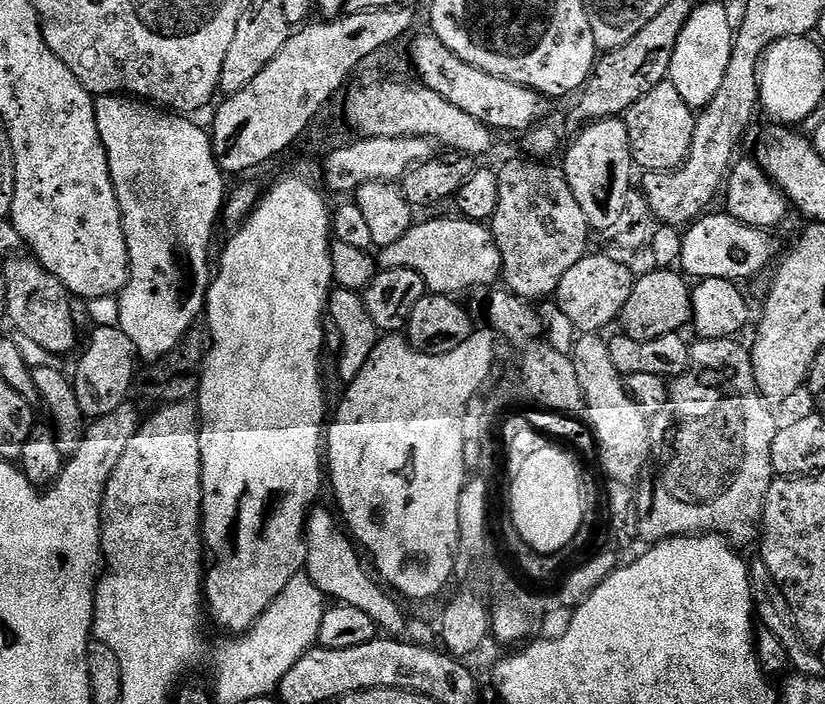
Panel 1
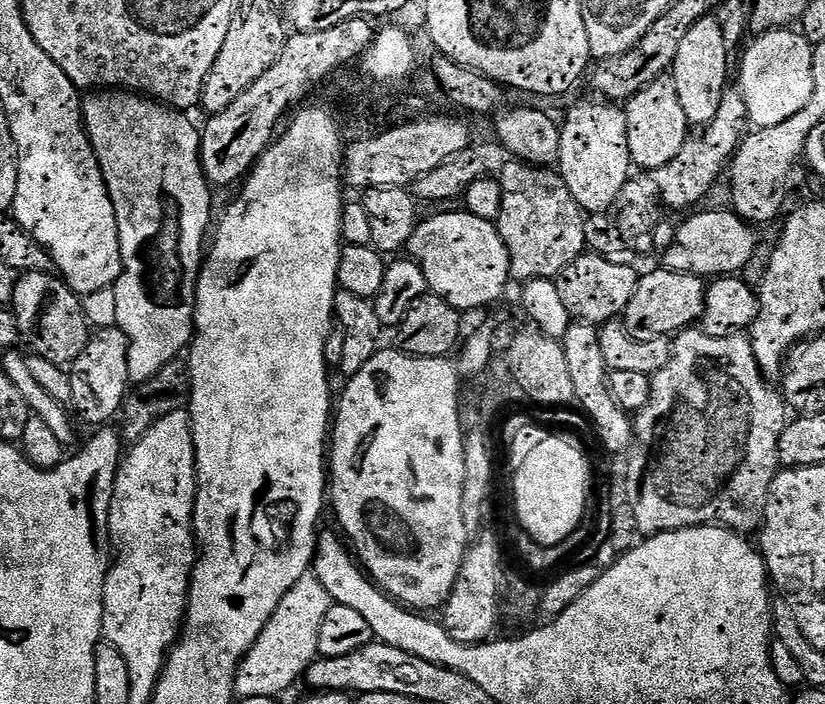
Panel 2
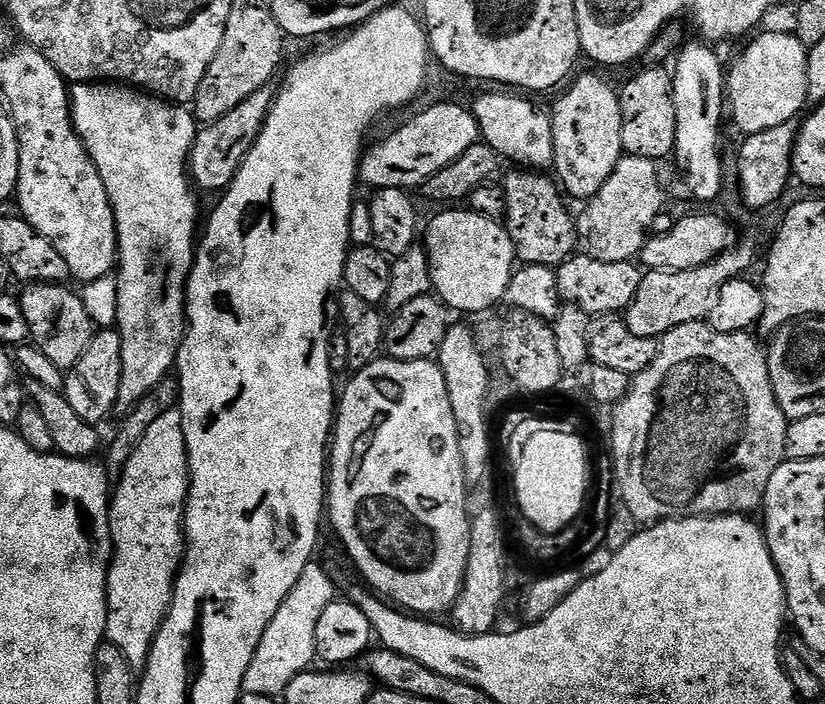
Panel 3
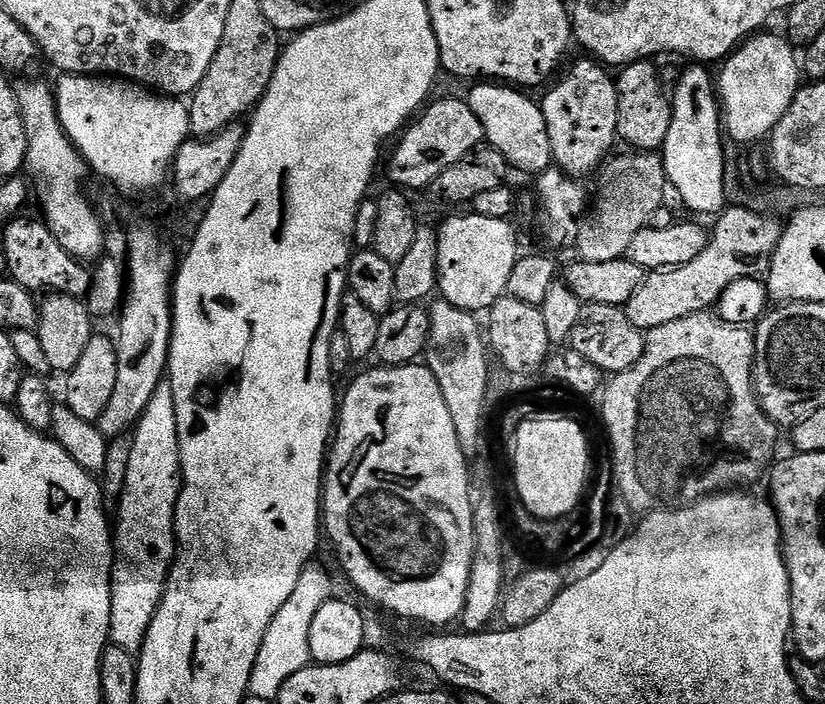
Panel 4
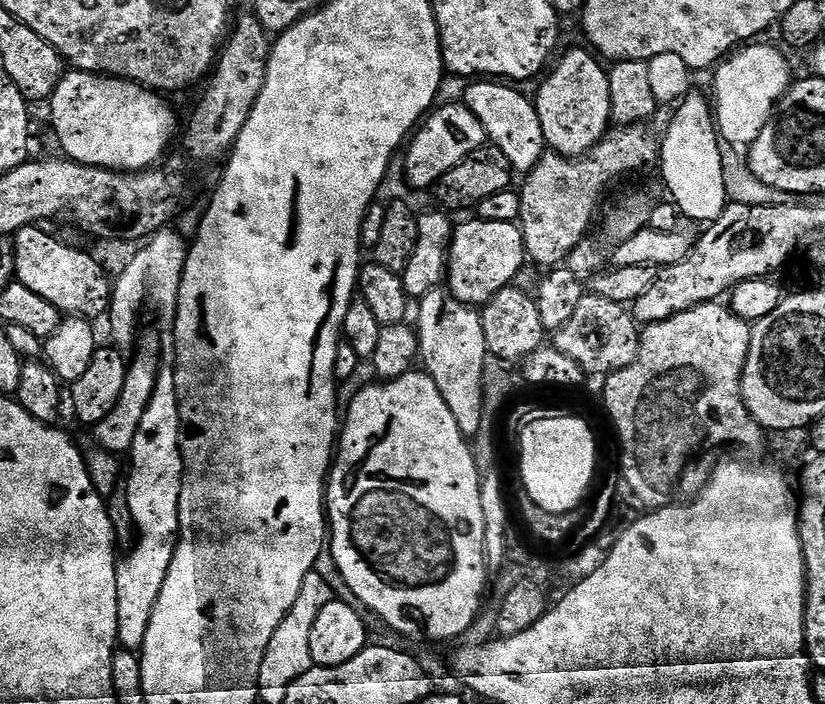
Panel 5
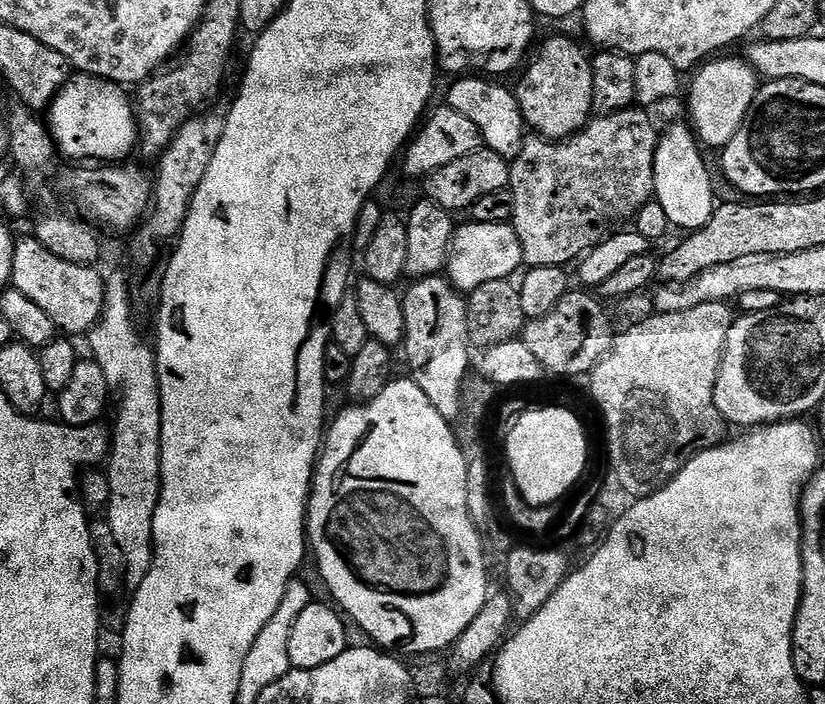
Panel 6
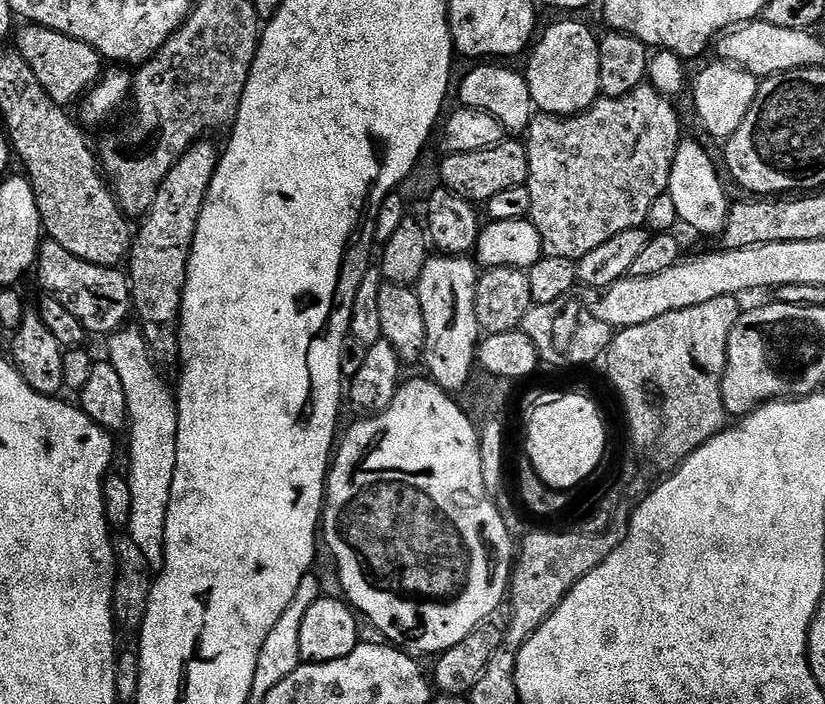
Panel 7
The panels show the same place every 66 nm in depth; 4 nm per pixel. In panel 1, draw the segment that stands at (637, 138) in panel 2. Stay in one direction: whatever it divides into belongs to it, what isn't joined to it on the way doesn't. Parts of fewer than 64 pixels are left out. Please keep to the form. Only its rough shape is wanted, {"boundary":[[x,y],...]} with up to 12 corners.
{"boundary":[[668,78],[623,117],[633,165],[679,169],[697,113]]}

